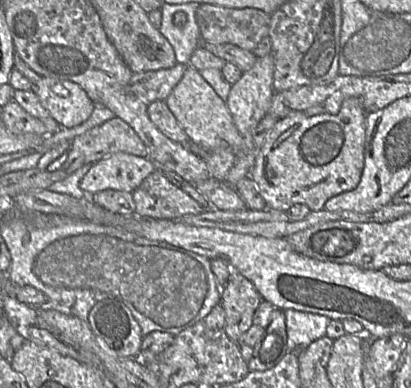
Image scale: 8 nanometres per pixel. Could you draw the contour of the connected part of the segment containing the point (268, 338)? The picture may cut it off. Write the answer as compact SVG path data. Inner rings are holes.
M276 308L269 325L253 346L253 354L248 362L249 371L269 370L288 352L285 314Z

